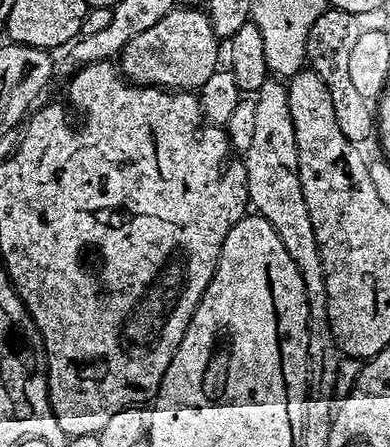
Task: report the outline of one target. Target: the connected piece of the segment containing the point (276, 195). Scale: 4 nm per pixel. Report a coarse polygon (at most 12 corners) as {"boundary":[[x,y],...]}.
{"boundary":[[268,78],[241,156],[247,199],[321,282],[287,85]]}

